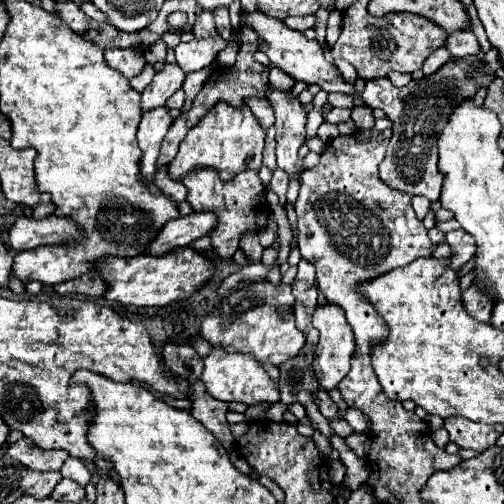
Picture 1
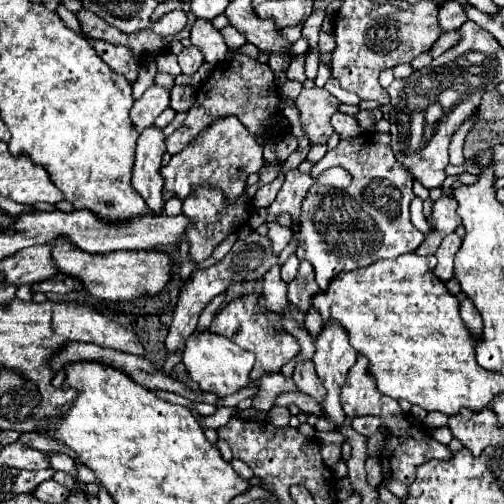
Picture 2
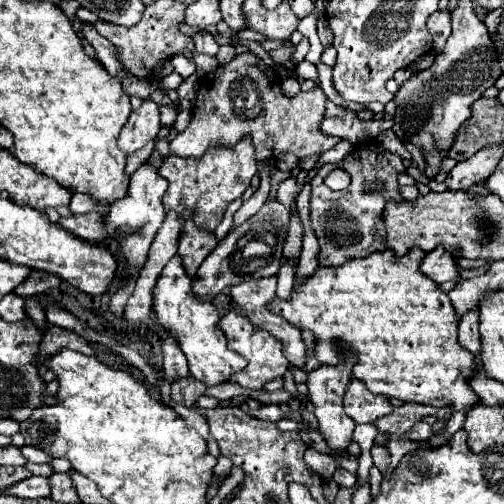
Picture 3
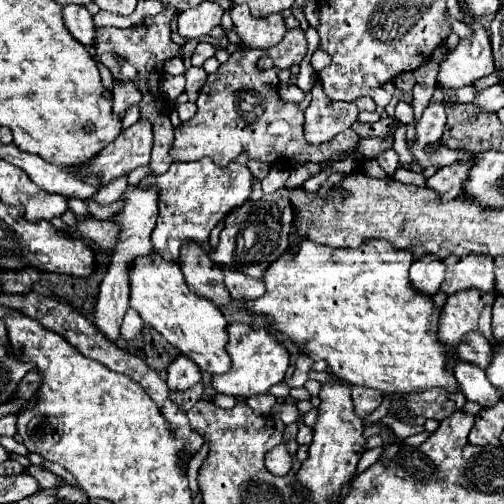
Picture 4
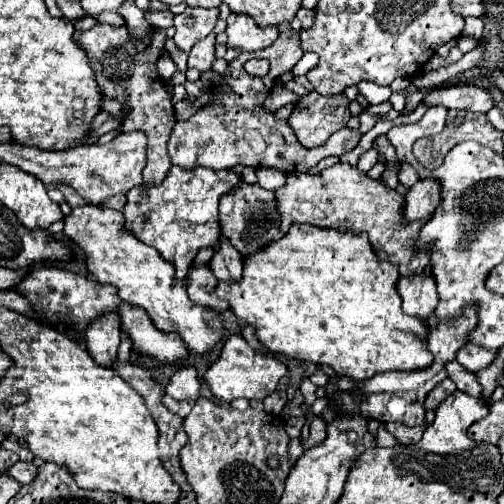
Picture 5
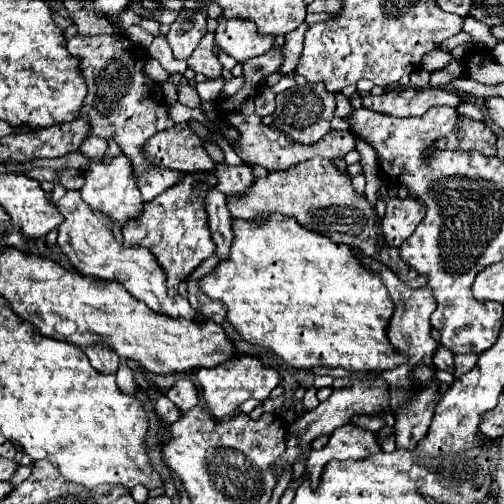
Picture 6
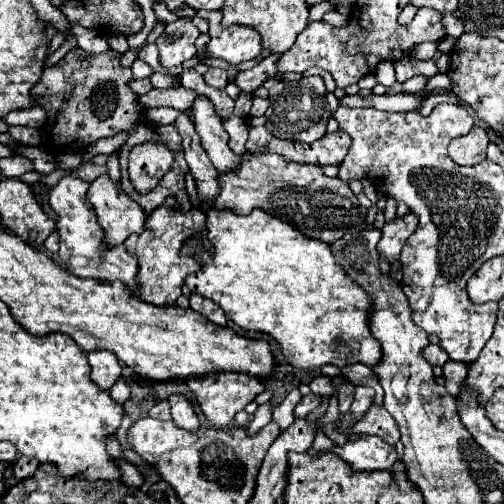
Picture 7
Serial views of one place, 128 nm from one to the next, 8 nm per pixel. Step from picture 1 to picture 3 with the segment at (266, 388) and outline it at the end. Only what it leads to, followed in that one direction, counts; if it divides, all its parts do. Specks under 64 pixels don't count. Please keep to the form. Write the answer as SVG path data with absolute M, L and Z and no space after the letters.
M174 256L162 270L162 276L156 282L154 288L154 312L160 318L160 322L166 326L166 330L178 340L180 348L184 350L188 358L188 370L192 378L204 382L206 386L216 386L226 382L232 374L246 368L246 360L228 348L224 332L216 326L220 320L216 308L210 302L200 302L192 294L192 280L188 280L188 274L184 272L184 266L180 262L180 256Z

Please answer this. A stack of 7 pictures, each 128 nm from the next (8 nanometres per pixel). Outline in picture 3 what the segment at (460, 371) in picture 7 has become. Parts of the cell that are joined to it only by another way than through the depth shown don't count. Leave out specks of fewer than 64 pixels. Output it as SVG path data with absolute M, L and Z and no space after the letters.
M470 310L460 318L460 346L470 350L472 354L480 352L480 334L478 334L476 310Z

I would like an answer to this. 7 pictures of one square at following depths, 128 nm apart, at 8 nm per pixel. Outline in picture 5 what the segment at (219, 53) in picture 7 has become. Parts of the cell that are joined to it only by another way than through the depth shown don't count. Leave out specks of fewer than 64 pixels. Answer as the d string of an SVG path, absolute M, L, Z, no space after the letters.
M232 12L226 22L228 22L228 28L226 28L228 54L224 56L224 59L228 62L240 56L242 52L254 52L274 44L274 40L280 34L278 28L260 28L250 16L244 16L244 14Z

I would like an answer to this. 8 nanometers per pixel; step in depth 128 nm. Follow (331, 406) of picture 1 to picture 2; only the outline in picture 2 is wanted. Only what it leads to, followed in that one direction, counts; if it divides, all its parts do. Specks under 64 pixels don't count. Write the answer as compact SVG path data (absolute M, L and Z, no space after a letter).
M300 362L292 374L292 380L300 392L312 396L316 402L320 402L324 398L324 386L322 386L320 378L316 376L312 362Z

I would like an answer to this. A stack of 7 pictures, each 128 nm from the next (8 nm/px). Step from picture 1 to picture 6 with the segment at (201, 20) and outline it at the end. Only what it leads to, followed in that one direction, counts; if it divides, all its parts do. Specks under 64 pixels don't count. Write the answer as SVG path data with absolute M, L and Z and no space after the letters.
M206 34L194 48L192 56L186 60L188 68L192 68L194 72L202 72L208 78L220 78L222 64L218 62L218 56L212 52L212 48L214 48L214 34Z

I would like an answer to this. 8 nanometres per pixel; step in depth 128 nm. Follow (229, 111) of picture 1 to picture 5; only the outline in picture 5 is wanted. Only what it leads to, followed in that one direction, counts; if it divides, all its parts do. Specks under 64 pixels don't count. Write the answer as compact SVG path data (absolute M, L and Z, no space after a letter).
M172 166L168 176L158 186L140 186L128 192L128 204L123 210L126 228L134 232L138 240L148 246L154 246L160 256L174 264L176 278L182 280L194 262L200 248L214 246L220 238L220 220L218 220L218 202L224 192L230 192L240 184L242 176L232 168L228 170L208 170L208 168L192 168L182 170L180 166Z

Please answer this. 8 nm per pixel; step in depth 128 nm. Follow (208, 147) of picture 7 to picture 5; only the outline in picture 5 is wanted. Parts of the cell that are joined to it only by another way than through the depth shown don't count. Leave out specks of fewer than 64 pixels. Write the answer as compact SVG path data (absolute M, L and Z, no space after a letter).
M242 182L220 200L222 236L228 236L232 246L244 256L250 256L256 248L264 248L264 244L272 244L272 240L280 240L280 236L284 236L278 220L280 214L276 212L276 194L260 188L258 184Z

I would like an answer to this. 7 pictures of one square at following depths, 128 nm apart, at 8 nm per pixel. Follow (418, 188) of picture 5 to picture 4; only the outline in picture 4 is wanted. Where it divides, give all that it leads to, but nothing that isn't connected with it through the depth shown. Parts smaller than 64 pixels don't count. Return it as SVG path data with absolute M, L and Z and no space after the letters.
M472 160L470 162L460 162L460 164L444 166L434 176L428 178L426 186L436 190L436 192L440 192L442 200L454 200L462 192L464 180L468 178L468 168L472 168Z

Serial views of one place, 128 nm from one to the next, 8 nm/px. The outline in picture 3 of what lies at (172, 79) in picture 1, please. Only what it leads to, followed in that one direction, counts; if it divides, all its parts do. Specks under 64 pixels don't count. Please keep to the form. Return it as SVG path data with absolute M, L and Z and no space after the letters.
M148 98L142 102L142 106L138 110L132 110L132 114L130 114L128 122L124 124L120 138L118 138L118 146L126 154L140 150L148 140L152 140L160 132L162 124L160 124L158 108L160 106Z

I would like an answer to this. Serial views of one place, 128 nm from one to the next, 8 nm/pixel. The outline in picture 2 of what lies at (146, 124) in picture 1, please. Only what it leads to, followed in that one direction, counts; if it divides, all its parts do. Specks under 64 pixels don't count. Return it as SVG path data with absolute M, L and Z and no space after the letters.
M146 128L144 134L140 134L136 142L136 160L134 160L134 174L132 174L132 186L134 190L144 198L150 210L156 214L164 208L162 188L164 178L160 176L160 162L166 152L164 146L164 132L162 128Z

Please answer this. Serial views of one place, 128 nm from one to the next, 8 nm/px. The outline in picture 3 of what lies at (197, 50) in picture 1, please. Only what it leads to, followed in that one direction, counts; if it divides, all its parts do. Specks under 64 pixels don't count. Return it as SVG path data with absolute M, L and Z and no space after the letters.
M174 56L172 58L172 64L174 64L174 70L180 74L180 76L190 76L194 70L196 70L196 66L194 66L194 62L192 60L188 60L186 56Z

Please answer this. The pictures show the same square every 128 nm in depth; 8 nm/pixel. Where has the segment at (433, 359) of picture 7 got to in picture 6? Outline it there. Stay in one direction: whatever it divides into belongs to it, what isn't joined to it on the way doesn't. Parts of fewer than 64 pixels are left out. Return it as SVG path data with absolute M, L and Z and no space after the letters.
M442 344L438 346L436 354L434 354L434 366L438 370L446 370L446 372L454 372L454 354L448 352L448 348L444 348Z

